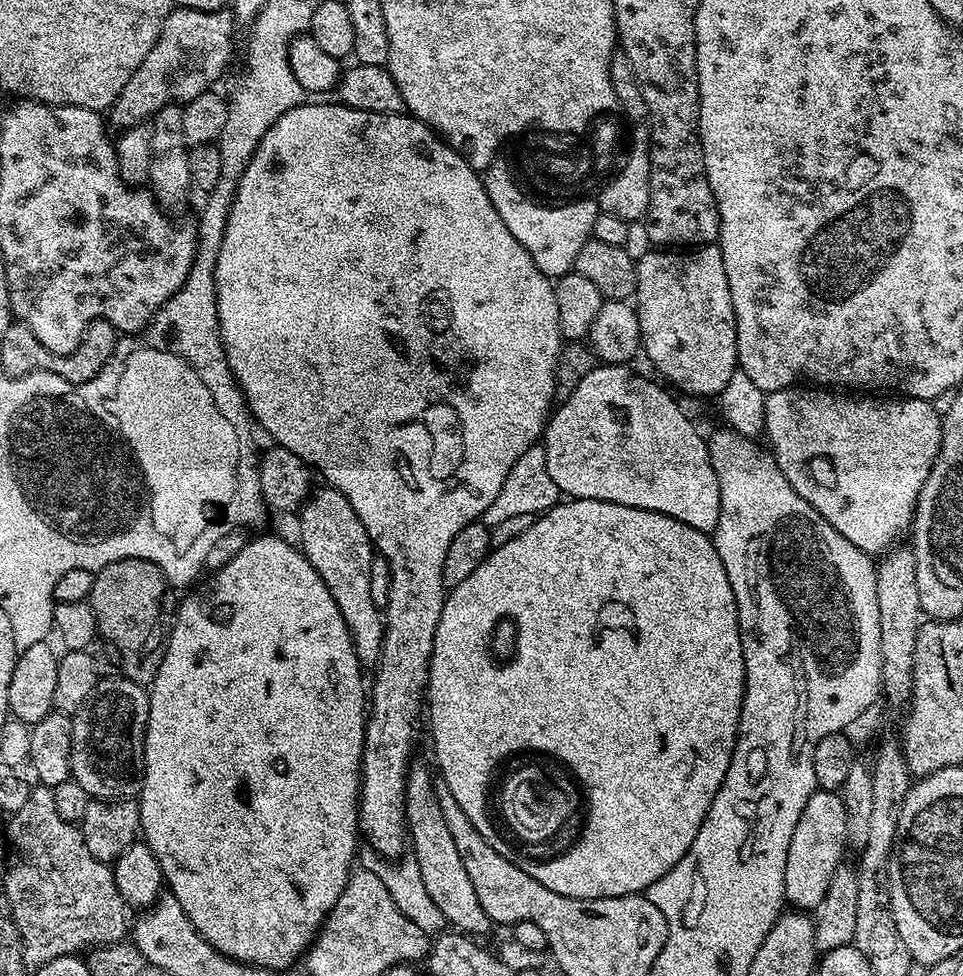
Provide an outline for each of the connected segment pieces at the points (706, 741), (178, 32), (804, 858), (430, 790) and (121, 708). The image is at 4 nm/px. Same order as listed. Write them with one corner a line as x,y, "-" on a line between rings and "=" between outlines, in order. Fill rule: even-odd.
565,499
535,517
530,530
522,530
518,538
510,538
510,542
501,548
493,548
482,566
478,566
466,582
458,582
458,586
451,588
444,598
438,630
434,630
432,657
428,663
426,720
428,716
432,723
432,748
436,751
435,767
439,779
450,786
450,794
454,794
458,806
462,806
466,818
470,818
474,830
482,834
486,843
494,846
498,854
512,860
518,870
526,870
530,878
542,882
546,890
554,890
554,894
562,894
566,898
597,900
644,894
651,884
662,878
662,874
674,870
674,866
682,862
694,838
698,838
698,830
702,830
706,810
710,810
710,802
714,802
714,794
718,794
726,778
726,770
730,770
736,737
740,735
743,705
744,655
738,610
730,578
726,578
726,566
722,566
722,558
718,558
713,537
694,530
694,526
686,526
686,522
678,522
678,518
670,518
654,510
638,510
634,506
605,500
-
507,620
516,625
515,651
507,662
498,662
493,651
493,632
500,621
-
515,752
545,752
561,760
580,779
588,795
588,817
576,845
553,860
536,861
528,856
519,856
488,821
488,783
492,780
492,771
=
177,7
172,11
162,26
162,34
158,34
158,42
154,42
150,54
146,54
142,66
134,70
130,82
126,82
122,94
112,105
111,127
116,130
137,127
166,105
183,106
198,98
198,94
209,91
223,74
232,54
232,28
234,21
228,10
203,12
=
813,792
802,810
802,818
798,818
798,826
794,826
790,850
786,854
784,899
793,909
815,910
822,898
826,898
830,878
834,878
834,870
838,870
845,859
844,848
847,844
846,806
839,792
=
413,758
408,762
408,777
404,791
404,822
406,836
410,841
410,856
422,874
426,894
430,894
434,906
442,910
445,921
461,933
480,938
483,932
493,931
494,925
486,910
482,910
474,886
470,886
466,866
458,855
458,849
454,847
454,838
450,835
450,829
446,827
446,818
443,817
442,806
438,803
434,772
430,764
429,768
427,762
419,758
=
123,678
97,679
90,698
71,717
71,779
87,795
123,800
139,793
144,784
144,731
148,729
148,692
145,685

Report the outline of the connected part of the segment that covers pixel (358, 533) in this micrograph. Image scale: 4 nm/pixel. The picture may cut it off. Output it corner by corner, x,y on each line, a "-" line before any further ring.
331,486
323,487
317,487
299,509
298,547
310,566
318,570
318,578
326,582
330,598
338,602
338,614
342,614
342,622
346,622
358,662
361,666
375,666
380,662
384,641
384,614
374,598
370,598
370,566
374,555
372,539
366,534
366,526
362,526
362,518
358,518
354,506
346,502
344,495

